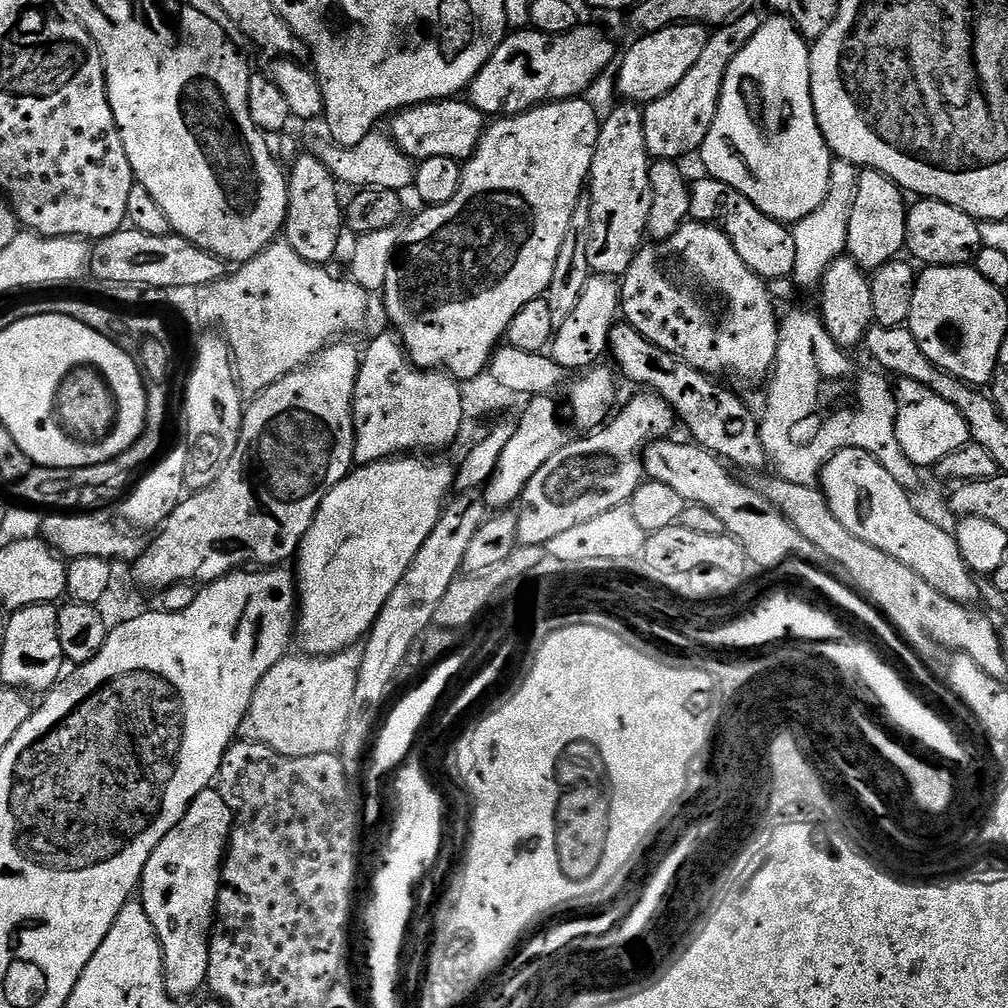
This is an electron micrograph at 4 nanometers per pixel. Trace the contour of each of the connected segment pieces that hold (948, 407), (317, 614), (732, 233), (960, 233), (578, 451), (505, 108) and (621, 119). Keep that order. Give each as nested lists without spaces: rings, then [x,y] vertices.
[[[903,378],[894,384],[896,394],[896,433],[898,442],[910,458],[910,462],[917,469],[924,470],[931,466],[938,466],[950,454],[959,448],[965,448],[970,442],[970,433],[966,418],[962,418],[960,411],[946,398],[938,398],[934,390],[922,386],[922,382],[914,382]]]
[[[401,454],[353,467],[348,477],[328,491],[326,498],[322,498],[294,560],[298,589],[294,644],[300,647],[297,649],[303,655],[333,656],[359,645],[374,626],[382,606],[386,606],[386,598],[394,594],[394,586],[402,582],[402,574],[406,574],[410,562],[414,562],[414,554],[418,554],[418,550],[422,550],[422,542],[430,538],[430,530],[434,530],[446,507],[448,491],[453,491],[456,468],[444,460],[420,458],[416,454]]]
[[[703,178],[697,184],[691,185],[689,198],[689,210],[691,219],[696,222],[718,222],[719,227],[730,238],[734,250],[738,250],[738,258],[750,266],[754,274],[758,274],[765,282],[772,280],[788,280],[794,270],[794,238],[792,228],[779,220],[770,218],[758,210],[734,186],[730,186],[721,180]]]
[[[941,200],[915,201],[908,211],[907,251],[929,267],[959,267],[975,261],[983,244],[980,224],[964,211],[943,203]]]
[[[640,395],[644,396],[634,397],[615,413],[616,420],[614,416],[599,430],[573,439],[530,478],[522,497],[524,509],[519,509],[516,518],[520,544],[547,546],[550,538],[558,538],[558,534],[598,518],[606,510],[623,508],[631,501],[646,480],[645,448],[653,440],[671,437],[672,427],[678,424],[672,408],[662,397]]]
[[[571,28],[566,34],[551,36],[535,30],[512,30],[505,35],[494,54],[482,66],[482,70],[473,78],[470,85],[470,103],[488,118],[518,116],[542,104],[553,100],[574,100],[585,95],[584,91],[607,70],[617,59],[616,48],[604,37],[600,28]]]
[[[620,102],[608,117],[605,115],[600,121],[600,133],[586,185],[586,196],[590,201],[590,246],[586,249],[586,258],[589,269],[597,276],[623,277],[645,243],[652,198],[649,165],[644,113],[631,102]]]

